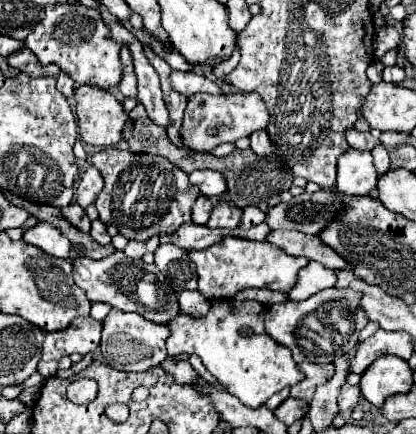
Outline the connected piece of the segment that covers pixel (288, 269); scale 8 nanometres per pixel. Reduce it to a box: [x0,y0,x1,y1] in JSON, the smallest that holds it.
[189,235,309,301]

